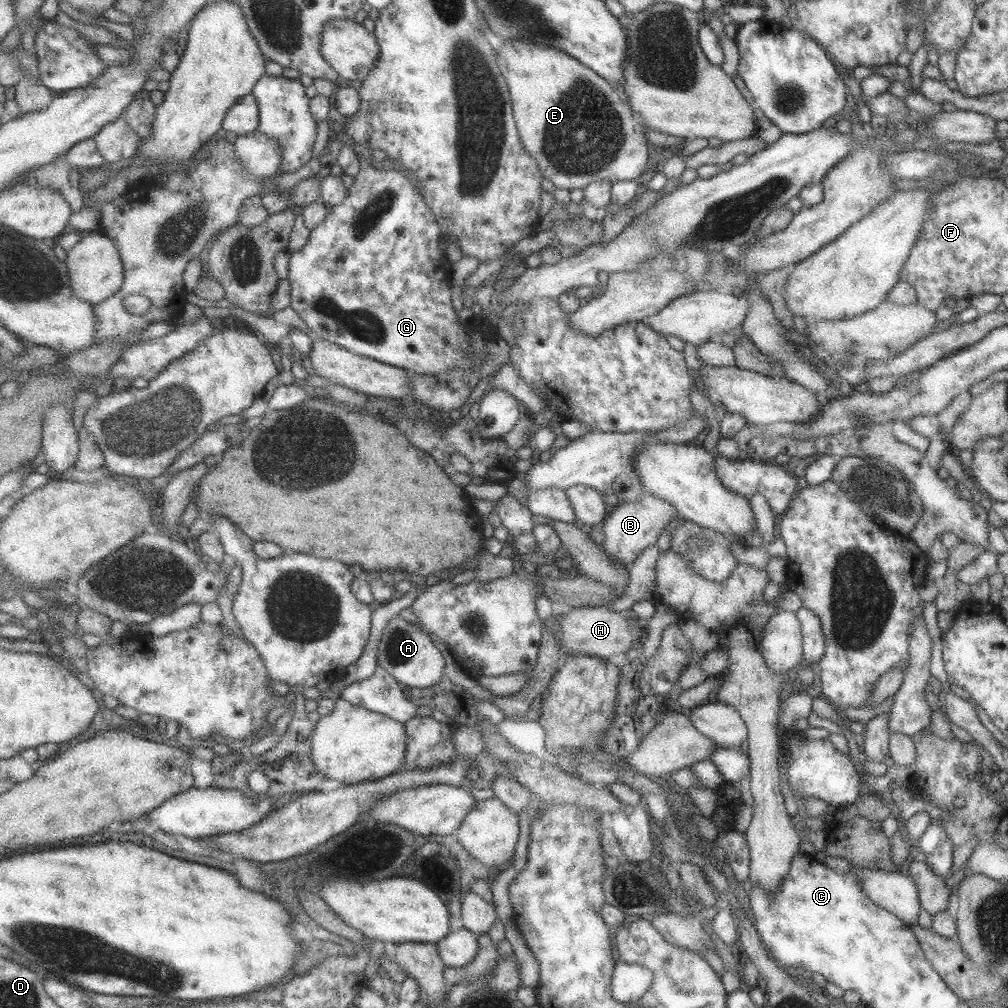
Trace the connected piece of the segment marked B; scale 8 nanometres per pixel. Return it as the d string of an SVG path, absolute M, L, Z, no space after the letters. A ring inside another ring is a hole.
M643 493L635 502L619 503L618 507L605 517L602 524L601 547L607 553L607 557L619 561L625 569L628 569L638 558L639 552L648 546L655 545L665 524L673 519L675 514L678 514L675 507L651 493Z

